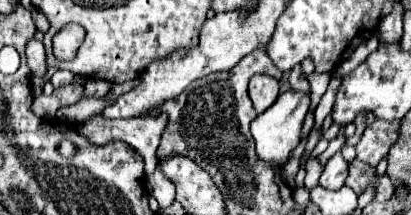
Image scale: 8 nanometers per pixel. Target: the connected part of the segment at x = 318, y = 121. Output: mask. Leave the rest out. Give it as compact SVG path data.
M332 77L325 94L322 96L320 103L315 109L313 129L320 128L326 116L331 112L331 109L336 100L336 94L341 84L342 78Z

